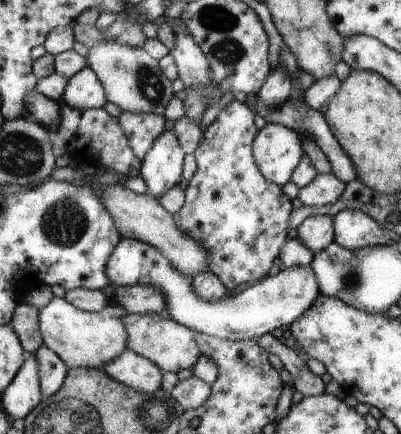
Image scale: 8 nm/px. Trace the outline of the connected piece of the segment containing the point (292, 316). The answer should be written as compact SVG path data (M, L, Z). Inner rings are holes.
M122 238L106 263L106 275L110 278L111 287L133 286L133 285L154 285L156 289L161 289L166 297L166 311L170 317L177 322L181 322L194 332L204 335L232 341L257 340L262 335L276 332L277 329L288 327L293 321L309 311L320 296L321 286L317 274L314 273L311 265L308 267L292 266L284 270L276 270L272 275L266 276L264 280L256 281L247 289L235 295L226 295L218 301L206 301L198 297L192 289L193 277L184 275L182 271L174 269L174 265L166 259L161 250L146 242L138 241L134 238Z

